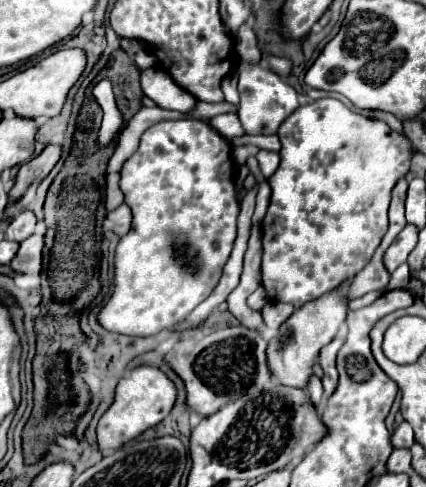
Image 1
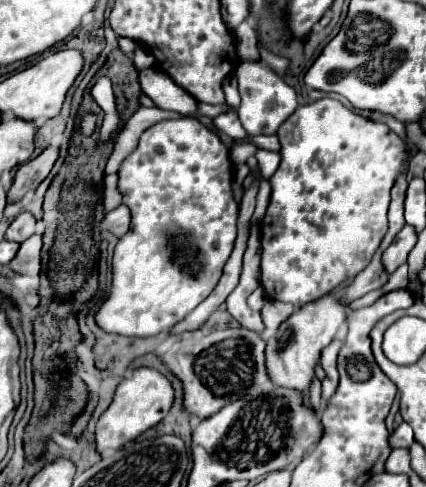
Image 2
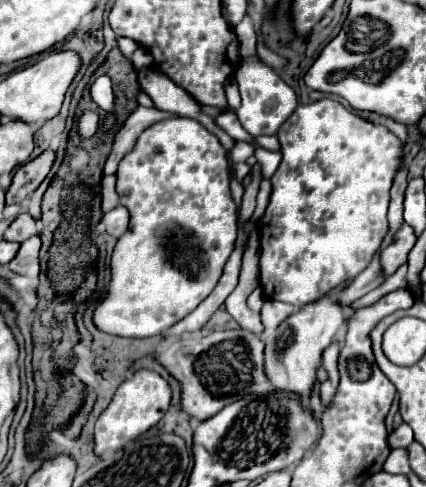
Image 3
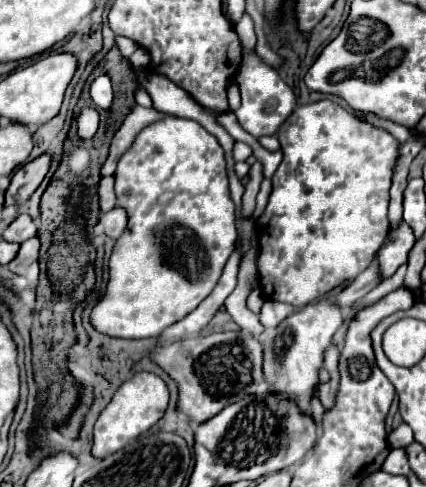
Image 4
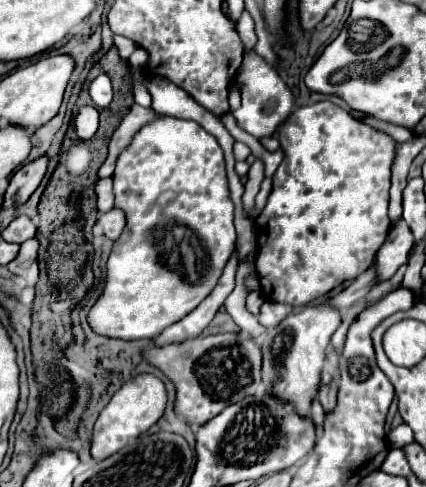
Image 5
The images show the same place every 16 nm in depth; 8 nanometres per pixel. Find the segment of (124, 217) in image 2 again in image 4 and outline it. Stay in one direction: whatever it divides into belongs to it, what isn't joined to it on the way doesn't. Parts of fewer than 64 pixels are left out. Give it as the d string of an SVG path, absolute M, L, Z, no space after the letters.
M112 208L110 212L100 214L100 218L98 218L98 224L102 226L104 234L114 240L120 238L120 234L126 230L126 222L128 222L128 218L124 216L122 208Z

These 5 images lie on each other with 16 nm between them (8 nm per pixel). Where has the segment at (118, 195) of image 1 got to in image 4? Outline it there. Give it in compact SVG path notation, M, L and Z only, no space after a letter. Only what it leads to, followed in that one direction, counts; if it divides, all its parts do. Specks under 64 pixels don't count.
M112 176L108 178L102 178L98 182L98 208L100 212L108 212L116 206L116 194L112 192Z

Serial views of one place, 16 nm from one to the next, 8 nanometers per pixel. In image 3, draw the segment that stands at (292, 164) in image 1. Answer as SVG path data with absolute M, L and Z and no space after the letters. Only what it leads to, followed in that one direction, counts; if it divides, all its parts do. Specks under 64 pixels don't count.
M324 98L312 104L300 104L296 108L296 112L292 112L292 116L280 126L278 130L278 140L282 144L282 162L276 170L276 174L272 176L272 194L270 194L270 202L268 208L264 212L264 216L256 222L258 226L258 236L260 236L260 260L258 260L258 270L260 270L260 288L264 290L264 298L270 300L280 300L280 302L288 302L294 308L302 308L308 302L314 302L322 296L326 296L332 288L340 286L346 280L354 280L372 260L372 256L378 252L386 232L388 232L388 202L390 202L390 186L392 180L396 176L396 168L400 166L400 158L402 158L402 142L388 132L384 126L376 126L366 122L364 118L352 114L350 110L346 110L342 104Z

